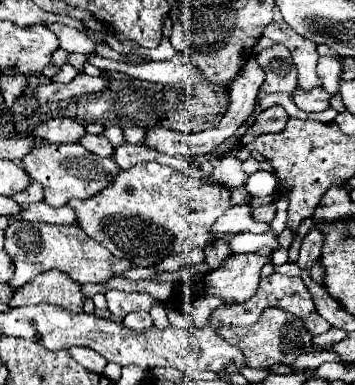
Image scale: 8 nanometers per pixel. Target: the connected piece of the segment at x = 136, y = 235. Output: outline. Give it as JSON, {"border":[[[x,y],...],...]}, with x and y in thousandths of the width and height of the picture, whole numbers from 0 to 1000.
{"border":[[[439,418],[389,423],[332,449],[332,465],[282,506],[192,527],[208,538],[220,584],[327,668],[355,668],[389,694],[428,694],[462,668],[580,642],[597,626],[648,631],[665,605],[597,605],[603,574],[648,538],[648,496],[614,475],[552,481],[501,444]]]}

